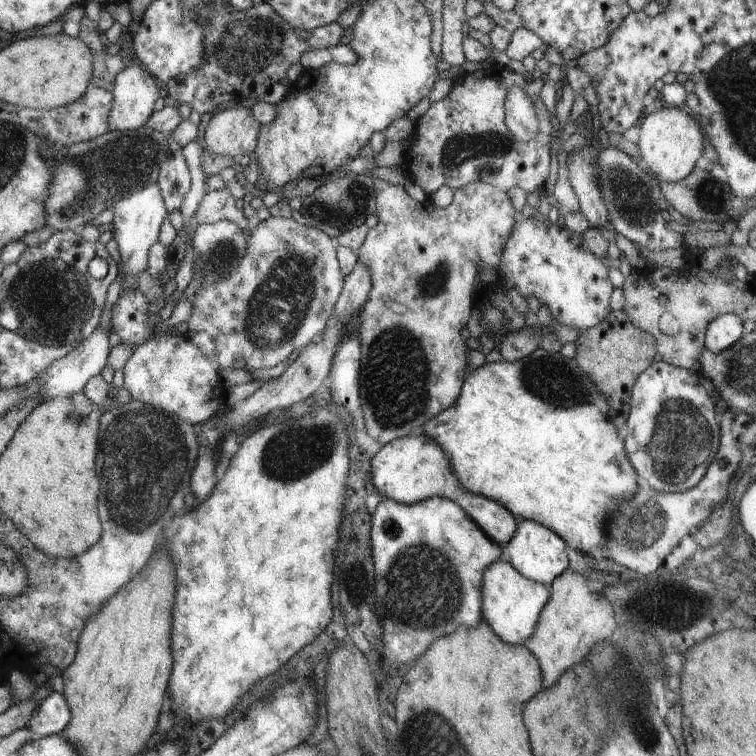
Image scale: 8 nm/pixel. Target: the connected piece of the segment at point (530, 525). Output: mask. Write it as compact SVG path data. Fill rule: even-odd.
M517 519L516 532L508 543L505 543L505 553L509 564L521 573L527 580L539 584L550 585L556 576L559 576L567 568L567 556L563 552L564 540L551 532L545 525L529 519Z

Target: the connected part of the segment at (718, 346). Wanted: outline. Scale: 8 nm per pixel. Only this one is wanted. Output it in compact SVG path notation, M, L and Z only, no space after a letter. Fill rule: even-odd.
M720 314L708 324L704 332L704 348L717 354L741 338L742 320L734 314Z

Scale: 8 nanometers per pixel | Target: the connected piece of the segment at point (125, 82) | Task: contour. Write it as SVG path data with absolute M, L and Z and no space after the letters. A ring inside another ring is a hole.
M137 64L124 66L114 77L112 108L107 116L109 131L143 127L153 114L153 102L159 96L155 80Z

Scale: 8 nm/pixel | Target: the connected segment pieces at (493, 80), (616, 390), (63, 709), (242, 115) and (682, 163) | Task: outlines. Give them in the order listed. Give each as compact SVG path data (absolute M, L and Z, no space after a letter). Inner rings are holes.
M492 64L467 74L445 96L431 102L415 121L414 137L404 151L400 165L404 174L417 182L426 195L439 187L447 186L455 190L475 180L505 191L518 187L526 193L543 186L550 172L551 126L547 120L547 110L537 96L541 83L535 79L527 84L519 73L493 68ZM511 86L523 88L536 107L538 129L527 142L513 138L504 123L505 95Z
M621 309L610 310L600 323L580 332L574 340L573 358L609 404L608 418L617 430L628 418L632 387L635 386L636 379L651 364L651 358L655 354L653 344L653 336L637 328Z
M51 691L39 702L25 728L35 737L59 734L69 722L69 708L63 694Z
M233 106L215 113L203 132L202 145L211 154L229 156L237 161L256 150L261 124L251 108Z
M663 104L659 110L646 114L639 124L639 136L637 138L639 159L649 174L659 182L675 182L684 179L693 170L695 160L703 152L703 140L697 124L677 110L677 107L667 107Z

